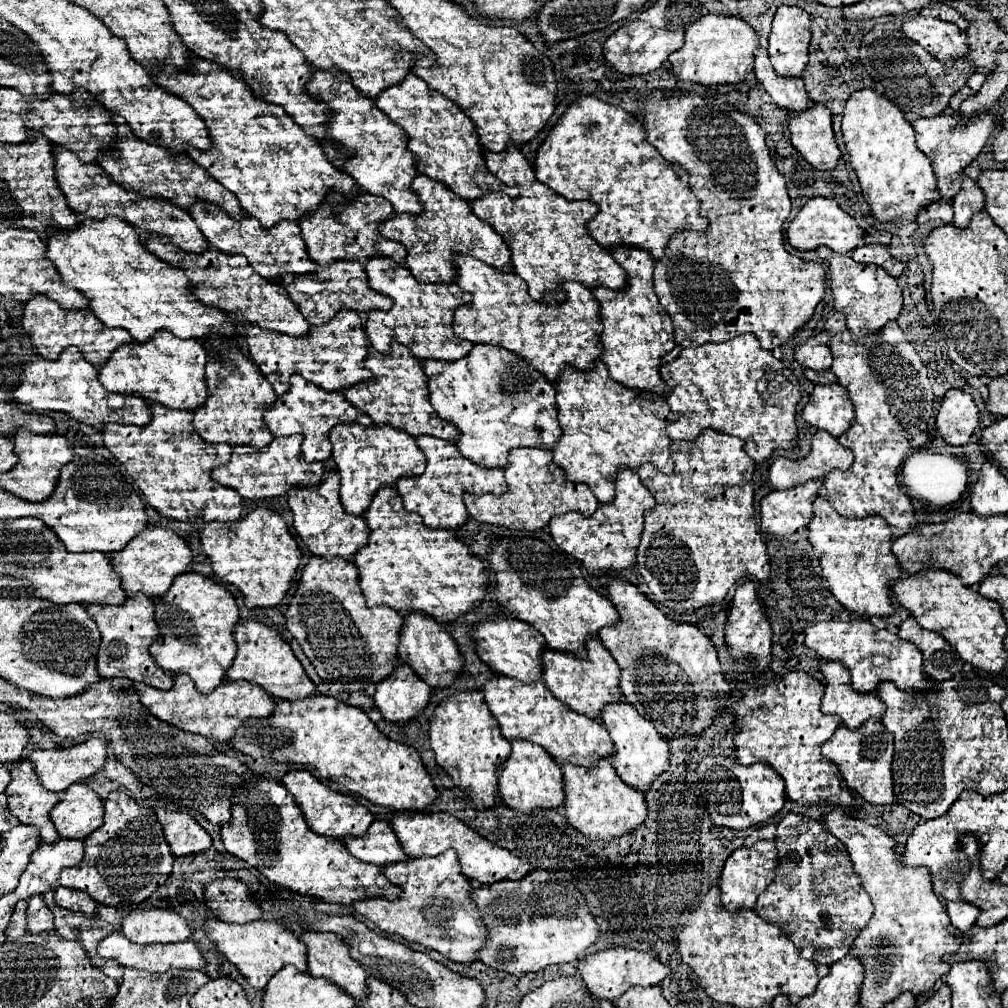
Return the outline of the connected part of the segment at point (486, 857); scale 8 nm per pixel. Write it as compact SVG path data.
M449 813L393 817L391 825L393 825L393 831L395 831L397 839L401 841L403 851L409 857L439 855L445 849L453 847L459 855L463 875L473 879L473 881L479 881L481 885L491 885L491 883L497 883L497 881L503 881L503 879L511 879L511 881L519 879L519 875L517 875L517 857L511 851L507 851L507 849L491 843L489 839L481 837L475 829L471 829L469 825L465 825L463 821L459 821L457 817L453 817Z

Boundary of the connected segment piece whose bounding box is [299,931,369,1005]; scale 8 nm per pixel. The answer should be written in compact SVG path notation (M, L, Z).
M305 931L305 933L299 935L299 939L307 945L309 973L313 977L323 977L323 979L335 983L339 989L343 989L347 995L351 995L357 1005L369 995L367 975L365 975L363 967L349 957L349 949L339 937L335 937L333 933L311 933L311 931Z

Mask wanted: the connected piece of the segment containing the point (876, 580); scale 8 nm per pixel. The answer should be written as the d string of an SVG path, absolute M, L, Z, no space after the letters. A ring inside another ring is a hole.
M817 495L807 535L809 543L819 553L823 577L829 581L831 593L845 609L865 617L883 617L895 611L889 595L889 581L901 575L901 567L891 553L891 527L883 517L869 515L863 519L849 519L839 515L827 497Z

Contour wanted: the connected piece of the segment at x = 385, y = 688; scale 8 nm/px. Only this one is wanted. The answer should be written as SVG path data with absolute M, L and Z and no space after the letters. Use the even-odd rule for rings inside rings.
M397 663L393 675L377 683L373 699L387 721L407 723L429 703L429 695L431 687L409 665Z

